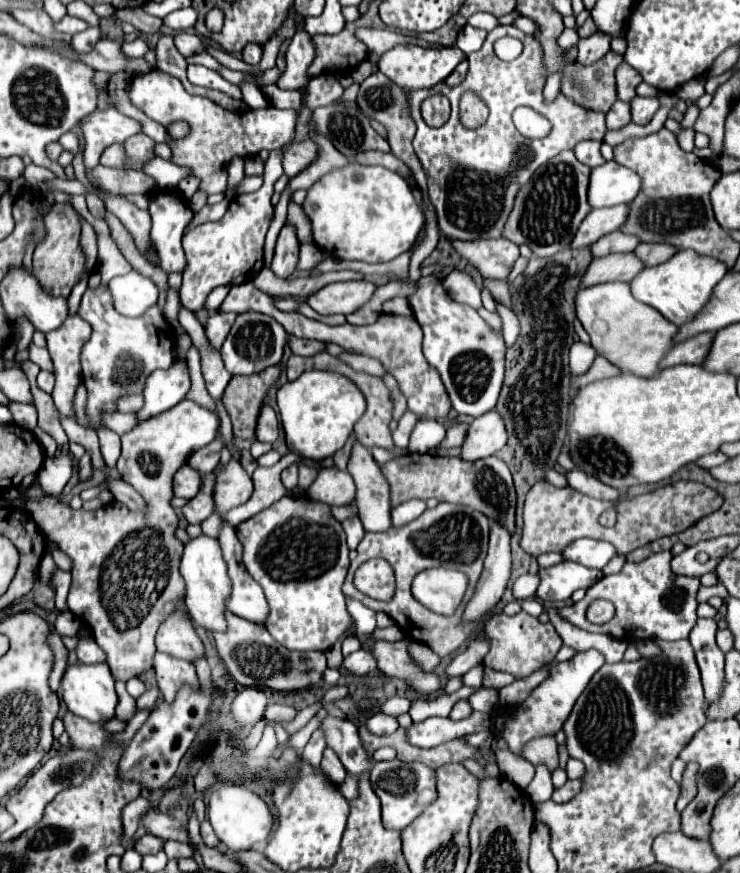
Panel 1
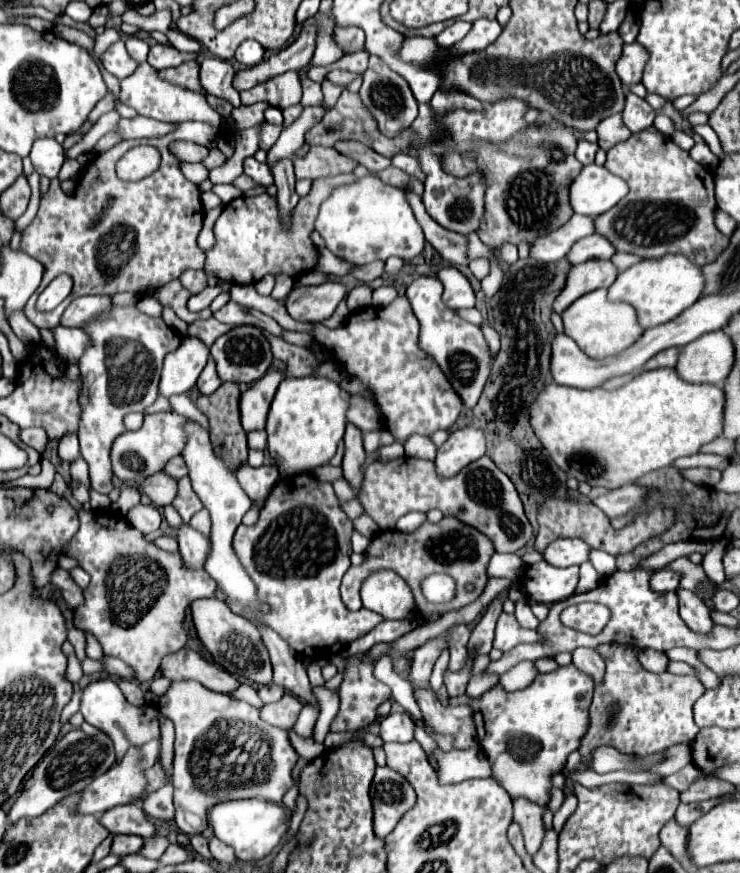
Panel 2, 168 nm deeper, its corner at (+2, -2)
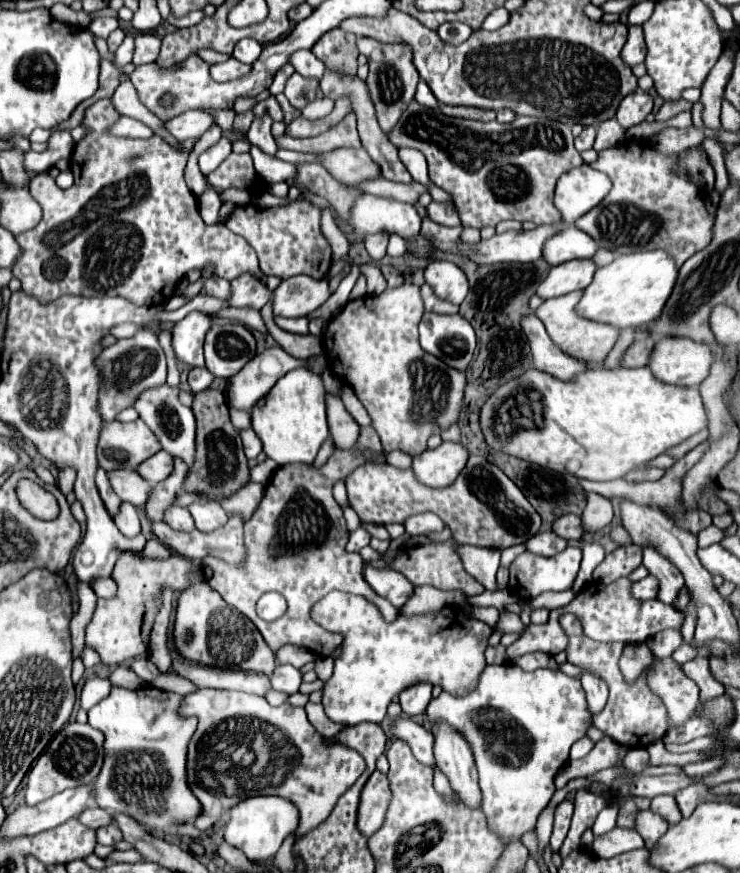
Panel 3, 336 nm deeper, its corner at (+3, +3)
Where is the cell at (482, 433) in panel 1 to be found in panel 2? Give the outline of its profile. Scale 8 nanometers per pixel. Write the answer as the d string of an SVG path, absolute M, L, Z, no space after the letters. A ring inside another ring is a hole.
M473 424L459 428L449 434L447 442L439 448L435 466L441 476L455 476L473 460L481 458L487 452L487 438L481 428Z

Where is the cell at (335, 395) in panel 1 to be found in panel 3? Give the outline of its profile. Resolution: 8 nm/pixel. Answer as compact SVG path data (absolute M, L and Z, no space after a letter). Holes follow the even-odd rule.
M306 369L288 371L276 381L264 399L252 409L252 429L264 445L266 457L274 459L278 465L288 463L312 463L318 455L320 445L328 439L326 423L326 389L322 379Z

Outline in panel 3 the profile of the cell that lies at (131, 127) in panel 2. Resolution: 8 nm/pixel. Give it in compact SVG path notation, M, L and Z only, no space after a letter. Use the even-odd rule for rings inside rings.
M186 111L180 117L174 117L172 121L164 123L164 125L176 139L186 141L186 139L202 137L212 125L216 125L216 121L206 111Z

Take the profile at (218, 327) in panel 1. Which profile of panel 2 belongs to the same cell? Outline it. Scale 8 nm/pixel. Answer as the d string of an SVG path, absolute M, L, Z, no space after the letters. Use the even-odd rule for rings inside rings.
M231 300L227 306L223 306L219 312L215 312L213 316L215 316L219 322L231 324L231 326L255 324L255 326L263 328L265 332L269 332L269 334L273 334L273 336L277 336L277 338L281 338L283 332L285 332L271 316L267 316L267 314L263 314L263 312L257 312L257 310L247 310L247 308L239 306L239 304L235 304L233 300Z

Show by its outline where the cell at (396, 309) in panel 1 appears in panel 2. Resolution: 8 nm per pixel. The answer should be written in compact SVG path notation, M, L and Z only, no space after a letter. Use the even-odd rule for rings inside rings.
M381 286L373 292L373 306L389 306L391 300L397 298L397 290L393 286Z

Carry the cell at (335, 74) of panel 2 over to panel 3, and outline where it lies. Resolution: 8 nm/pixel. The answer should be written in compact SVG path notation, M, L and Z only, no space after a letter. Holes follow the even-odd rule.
M298 49L290 55L290 63L294 65L294 69L304 75L304 77L316 77L322 79L324 77L324 69L326 65L308 49Z

